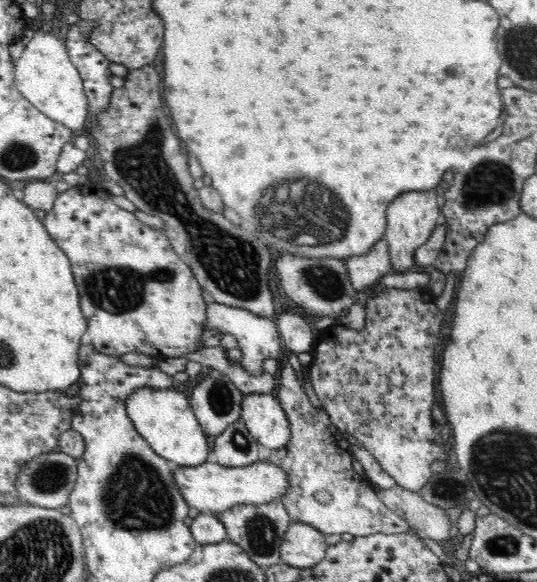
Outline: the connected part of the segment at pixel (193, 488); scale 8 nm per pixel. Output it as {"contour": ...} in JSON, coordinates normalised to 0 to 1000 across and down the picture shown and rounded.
{"contour":[[[480,792],[462,801],[439,804],[419,802],[406,796],[380,794],[372,801],[331,801],[315,794],[320,802],[324,835],[335,837],[346,864],[359,880],[413,881],[432,869],[460,866],[462,869],[488,869],[503,863],[521,863],[529,845],[536,842],[536,816],[533,809],[510,799],[507,792]]]}

